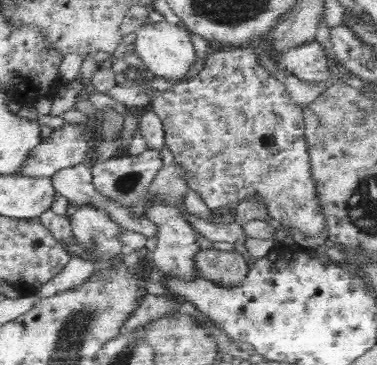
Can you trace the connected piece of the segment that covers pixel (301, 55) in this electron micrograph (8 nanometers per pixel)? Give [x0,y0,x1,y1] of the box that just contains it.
[271,41,332,82]

